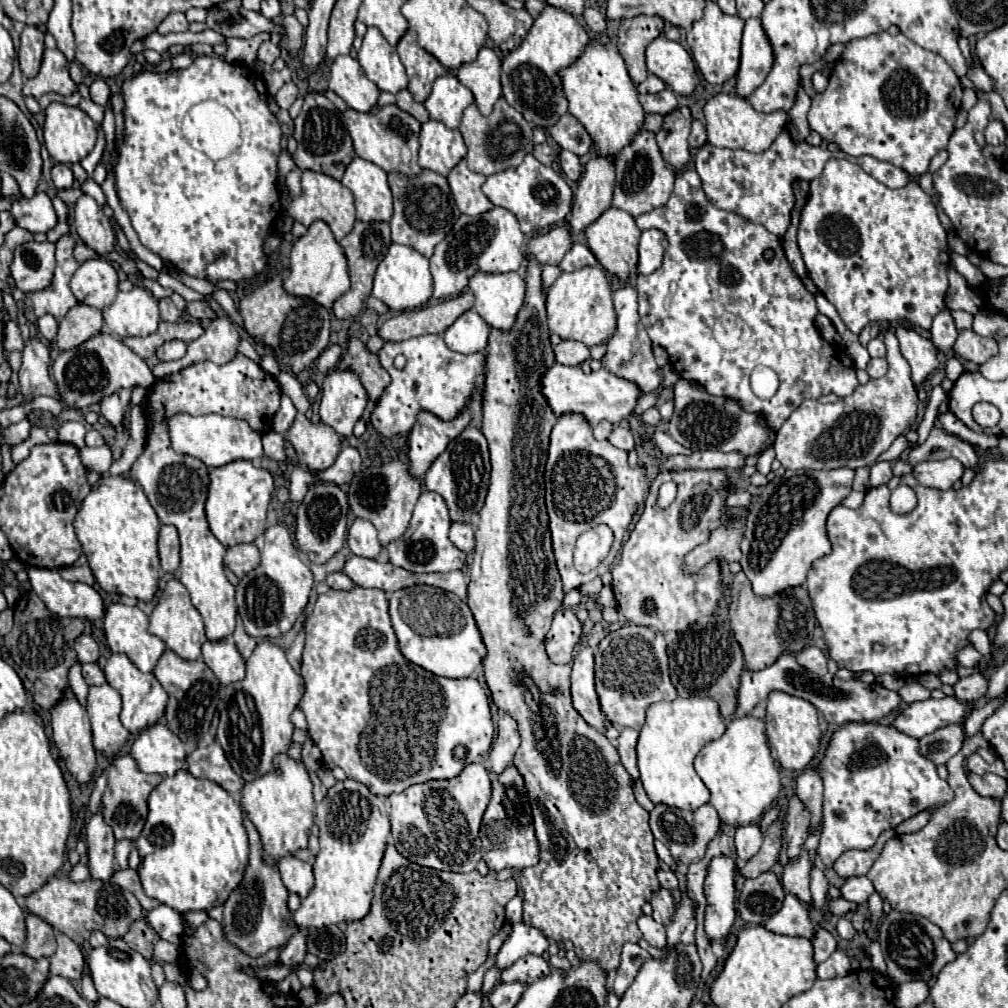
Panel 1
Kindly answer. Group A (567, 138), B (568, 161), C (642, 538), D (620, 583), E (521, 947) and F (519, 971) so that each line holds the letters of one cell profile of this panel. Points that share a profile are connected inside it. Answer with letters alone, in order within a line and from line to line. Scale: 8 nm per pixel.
A
B
C D
E
F

